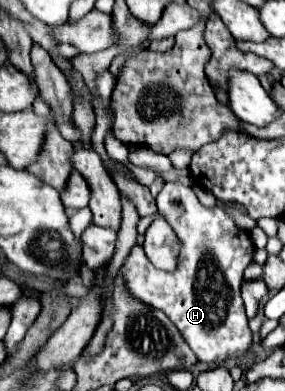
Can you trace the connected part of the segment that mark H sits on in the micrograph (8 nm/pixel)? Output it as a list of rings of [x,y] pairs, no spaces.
[[[165,183],[157,195],[157,205],[159,213],[173,225],[181,241],[177,269],[155,269],[149,265],[143,247],[135,245],[121,267],[125,291],[135,301],[161,309],[199,361],[223,363],[225,359],[243,359],[251,345],[251,329],[241,299],[243,271],[253,261],[255,253],[249,231],[237,227],[235,219],[225,209],[205,207],[195,191],[181,183]]]

